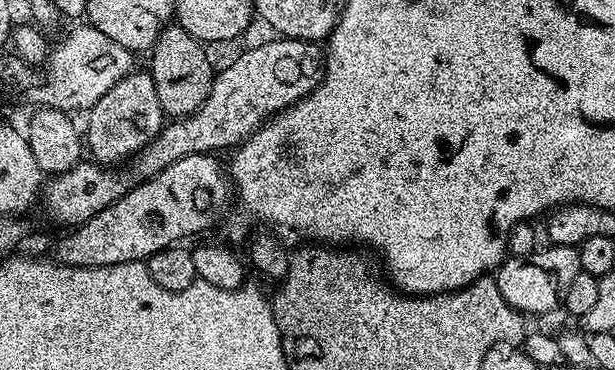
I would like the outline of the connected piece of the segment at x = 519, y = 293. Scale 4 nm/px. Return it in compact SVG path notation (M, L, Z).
M548 245L545 251L537 249L529 255L512 255L496 268L494 278L502 297L525 317L548 315L564 301L566 289L581 275L580 253L575 246Z

